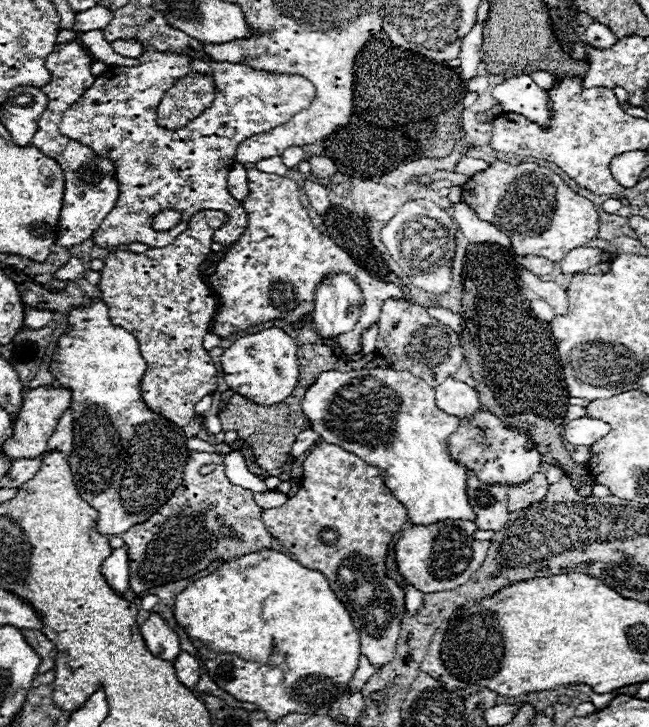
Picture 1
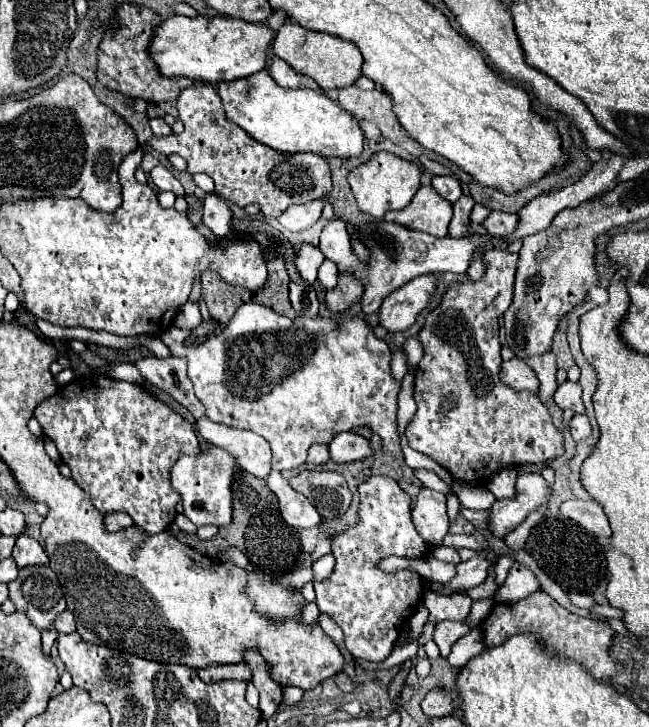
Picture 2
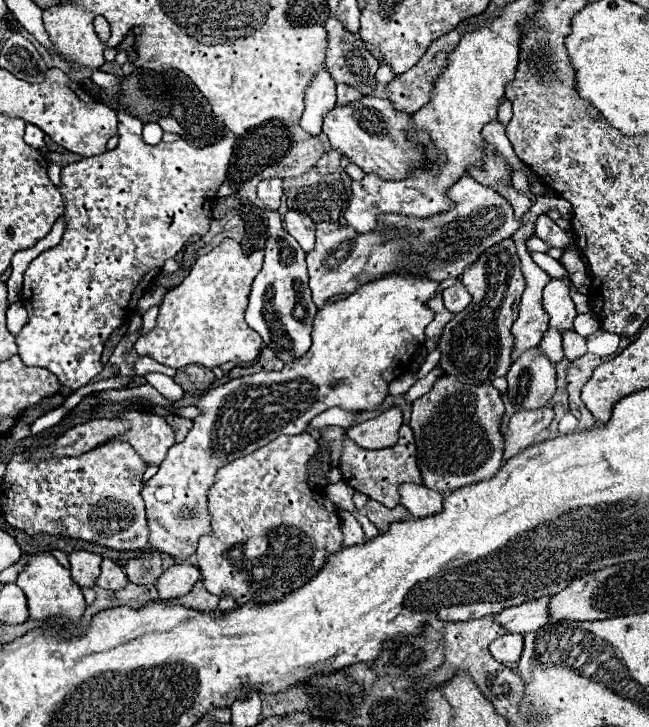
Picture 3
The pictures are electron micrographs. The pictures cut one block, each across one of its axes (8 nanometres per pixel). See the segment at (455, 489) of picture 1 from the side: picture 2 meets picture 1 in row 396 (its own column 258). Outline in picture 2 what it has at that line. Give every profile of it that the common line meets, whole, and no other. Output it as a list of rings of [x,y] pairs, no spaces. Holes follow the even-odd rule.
[[[246,302],[242,304],[236,314],[232,316],[232,320],[228,322],[228,326],[222,328],[222,332],[218,336],[208,336],[204,342],[200,342],[198,346],[185,346],[184,345],[184,332],[175,326],[170,326],[164,334],[160,335],[160,339],[164,340],[164,344],[168,348],[172,348],[172,354],[176,357],[188,358],[188,378],[192,380],[194,384],[194,392],[196,392],[196,398],[204,404],[206,408],[206,416],[216,422],[216,424],[226,424],[226,426],[232,426],[232,428],[240,428],[240,430],[252,430],[256,434],[260,434],[262,438],[266,438],[270,442],[270,448],[272,448],[272,470],[290,470],[290,468],[298,468],[306,462],[306,454],[308,454],[308,448],[312,444],[330,444],[332,438],[338,434],[338,432],[344,432],[344,430],[352,430],[352,428],[358,428],[358,426],[368,426],[372,428],[374,432],[380,434],[382,442],[384,442],[384,450],[388,454],[402,454],[400,450],[400,440],[398,440],[398,434],[396,434],[396,410],[398,410],[398,392],[400,392],[400,384],[392,378],[390,374],[390,348],[386,346],[384,340],[376,338],[372,334],[372,330],[368,328],[368,324],[362,320],[362,318],[346,318],[346,320],[330,320],[330,318],[314,318],[314,320],[290,320],[282,314],[276,314],[272,308],[268,306],[262,306],[262,304],[256,304],[256,302]]]

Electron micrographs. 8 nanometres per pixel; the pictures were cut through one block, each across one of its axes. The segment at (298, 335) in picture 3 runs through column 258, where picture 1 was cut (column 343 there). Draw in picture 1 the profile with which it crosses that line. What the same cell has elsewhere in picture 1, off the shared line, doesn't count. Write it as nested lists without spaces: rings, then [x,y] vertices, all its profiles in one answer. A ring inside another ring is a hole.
[[[350,274],[326,278],[314,294],[314,332],[320,338],[334,338],[354,330],[362,308],[362,288]]]

